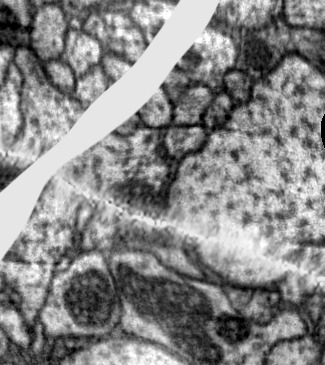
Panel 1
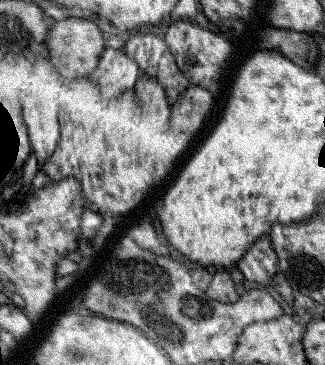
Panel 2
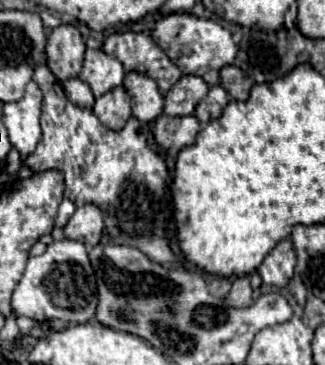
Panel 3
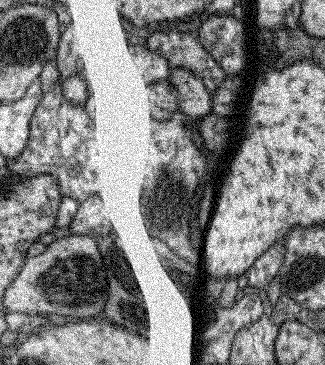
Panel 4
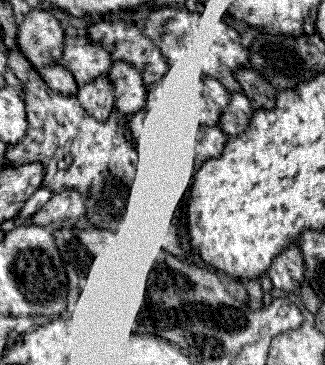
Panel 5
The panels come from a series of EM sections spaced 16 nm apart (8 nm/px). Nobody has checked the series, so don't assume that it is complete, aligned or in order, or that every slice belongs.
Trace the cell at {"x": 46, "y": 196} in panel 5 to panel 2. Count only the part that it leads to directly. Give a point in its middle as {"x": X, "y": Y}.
{"x": 92, "y": 222}

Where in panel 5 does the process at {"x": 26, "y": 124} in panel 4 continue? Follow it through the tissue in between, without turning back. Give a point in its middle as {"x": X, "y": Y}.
{"x": 7, "y": 110}

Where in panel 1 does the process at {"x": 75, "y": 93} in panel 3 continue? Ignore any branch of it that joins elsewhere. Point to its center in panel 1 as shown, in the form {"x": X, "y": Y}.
{"x": 59, "y": 74}

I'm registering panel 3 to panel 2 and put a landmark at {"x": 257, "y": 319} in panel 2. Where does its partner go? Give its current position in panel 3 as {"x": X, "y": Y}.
{"x": 269, "y": 322}

